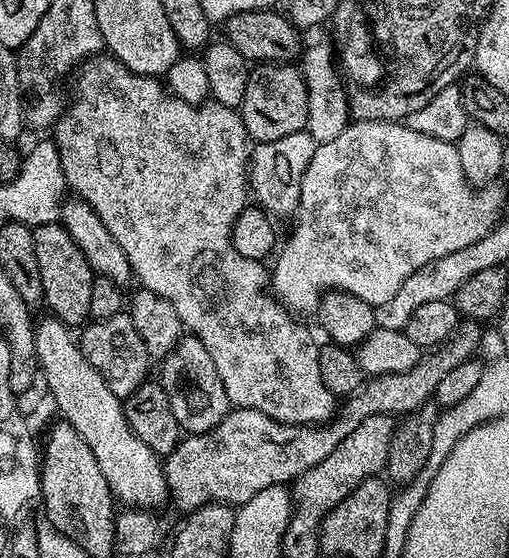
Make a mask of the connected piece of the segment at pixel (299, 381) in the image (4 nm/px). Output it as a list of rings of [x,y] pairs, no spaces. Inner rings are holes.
[[[107,53],[88,59],[78,68],[74,79],[75,100],[66,104],[63,114],[53,125],[53,142],[59,148],[67,184],[72,192],[77,193],[78,198],[85,200],[101,217],[109,233],[113,233],[113,239],[117,241],[117,245],[121,245],[125,257],[131,263],[134,278],[140,279],[143,282],[140,284],[146,290],[165,297],[173,305],[173,309],[177,309],[177,317],[181,317],[184,328],[190,334],[196,335],[205,345],[205,349],[209,349],[209,357],[213,357],[213,365],[217,365],[217,373],[221,373],[221,381],[225,385],[232,408],[257,409],[282,423],[318,425],[334,419],[337,414],[337,396],[327,388],[325,381],[321,381],[320,344],[315,343],[314,333],[303,324],[306,322],[296,318],[269,290],[268,268],[263,268],[264,264],[258,259],[241,257],[241,253],[237,253],[235,248],[235,222],[249,205],[249,160],[253,150],[253,140],[247,134],[242,114],[234,107],[226,107],[214,101],[207,101],[202,105],[186,103],[171,94],[158,78],[131,72],[121,61]]]

